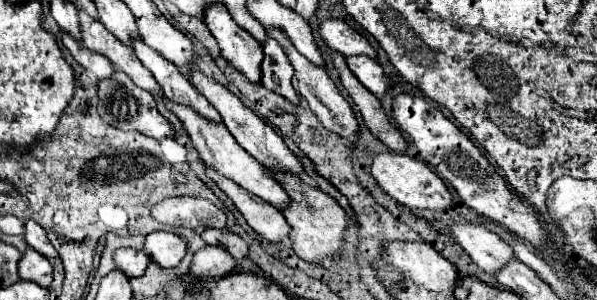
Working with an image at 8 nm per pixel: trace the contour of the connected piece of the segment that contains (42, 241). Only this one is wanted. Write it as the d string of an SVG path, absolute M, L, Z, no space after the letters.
M27 220L25 222L25 234L23 234L27 246L31 246L33 250L37 250L39 254L43 254L45 258L55 258L57 256L57 250L53 248L53 244L47 240L47 234L45 230L33 222L33 220Z

